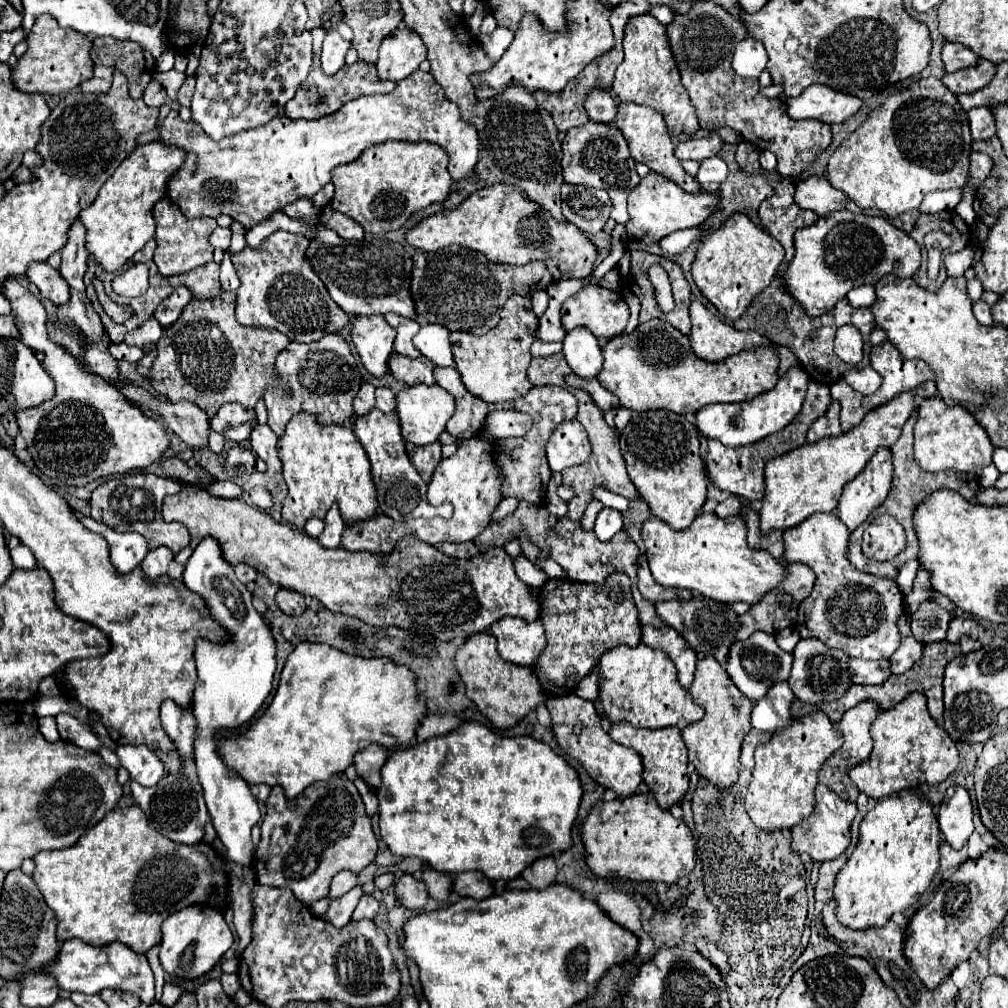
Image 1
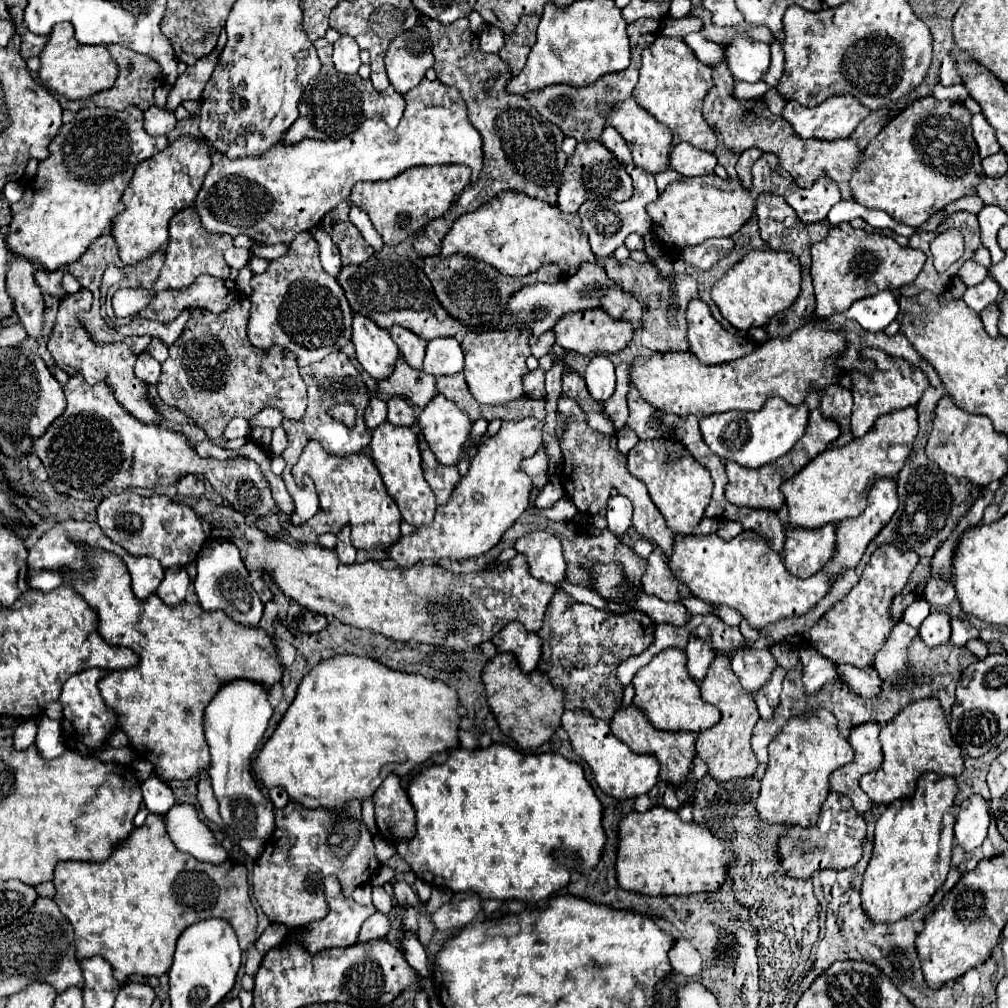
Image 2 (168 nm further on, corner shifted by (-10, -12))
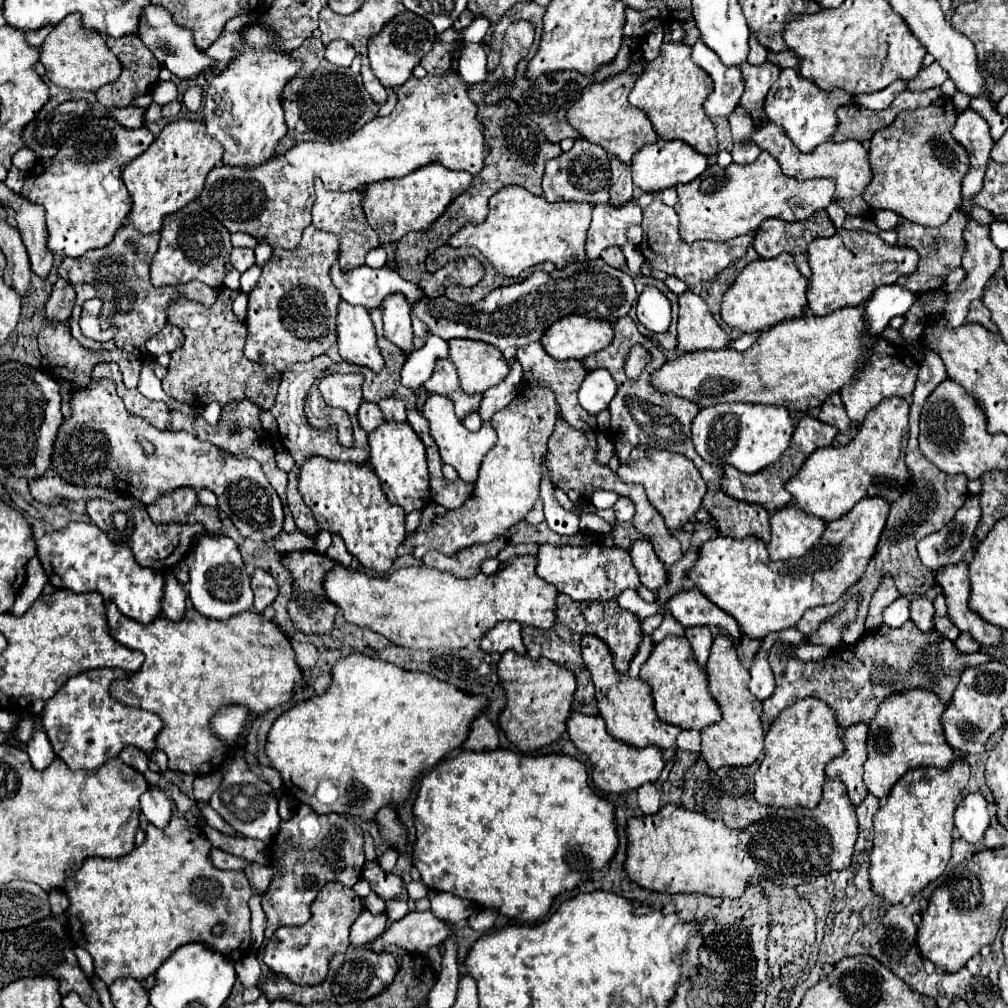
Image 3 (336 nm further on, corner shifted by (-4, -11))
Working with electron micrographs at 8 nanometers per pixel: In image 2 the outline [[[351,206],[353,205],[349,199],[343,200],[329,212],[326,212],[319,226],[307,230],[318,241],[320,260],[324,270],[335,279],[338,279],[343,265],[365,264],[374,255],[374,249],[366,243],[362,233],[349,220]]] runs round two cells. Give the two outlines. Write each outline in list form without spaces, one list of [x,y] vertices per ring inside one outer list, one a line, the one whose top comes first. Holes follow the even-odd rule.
[[[349,199],[343,200],[326,212],[319,225],[338,247],[343,265],[365,264],[374,255],[374,249],[349,220],[351,206]]]
[[[320,225],[309,228],[307,231],[311,232],[311,236],[314,236],[314,239],[318,241],[320,260],[324,270],[330,276],[338,279],[340,271],[343,268],[338,247],[334,245],[334,242],[331,242],[330,236],[327,236]]]

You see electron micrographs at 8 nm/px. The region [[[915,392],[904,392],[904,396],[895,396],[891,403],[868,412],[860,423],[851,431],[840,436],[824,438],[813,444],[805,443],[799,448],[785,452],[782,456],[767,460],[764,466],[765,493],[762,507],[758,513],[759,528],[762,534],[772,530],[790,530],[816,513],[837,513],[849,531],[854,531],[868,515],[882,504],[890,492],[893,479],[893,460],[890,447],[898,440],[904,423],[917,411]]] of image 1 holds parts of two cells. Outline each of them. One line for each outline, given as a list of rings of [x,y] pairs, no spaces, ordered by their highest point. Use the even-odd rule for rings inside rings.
[[[904,392],[904,396],[895,396],[891,403],[886,403],[883,407],[876,408],[875,411],[868,412],[860,423],[851,431],[840,436],[824,438],[813,444],[805,443],[799,448],[785,452],[782,456],[767,460],[764,466],[765,493],[762,498],[762,507],[758,513],[759,528],[762,534],[767,534],[772,530],[790,530],[796,528],[798,524],[807,520],[809,516],[816,513],[835,513],[837,511],[840,496],[843,488],[850,480],[854,480],[861,472],[868,460],[872,458],[878,447],[890,449],[898,440],[902,433],[904,423],[917,411],[917,399],[915,392]]]
[[[878,447],[872,458],[868,460],[863,470],[843,488],[842,496],[837,507],[838,519],[844,522],[849,531],[854,531],[862,522],[868,519],[868,515],[882,504],[888,497],[893,479],[893,460],[891,451],[885,447]]]

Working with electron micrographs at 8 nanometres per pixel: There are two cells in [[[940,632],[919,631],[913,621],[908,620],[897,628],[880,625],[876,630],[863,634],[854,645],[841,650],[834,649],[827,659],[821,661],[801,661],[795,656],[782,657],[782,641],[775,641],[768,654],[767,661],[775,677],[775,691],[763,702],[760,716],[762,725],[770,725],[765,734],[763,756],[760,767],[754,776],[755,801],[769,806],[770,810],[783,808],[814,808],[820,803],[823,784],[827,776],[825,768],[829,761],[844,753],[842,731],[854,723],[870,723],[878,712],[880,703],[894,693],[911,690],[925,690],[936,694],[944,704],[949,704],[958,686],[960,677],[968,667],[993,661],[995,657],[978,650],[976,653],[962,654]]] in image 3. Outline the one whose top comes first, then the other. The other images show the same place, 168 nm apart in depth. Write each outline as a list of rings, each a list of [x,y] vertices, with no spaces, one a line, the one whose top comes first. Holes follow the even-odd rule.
[[[911,620],[897,628],[880,625],[878,629],[863,634],[849,648],[834,649],[827,659],[816,662],[801,661],[791,654],[788,654],[788,659],[782,657],[785,645],[782,641],[775,641],[767,654],[775,677],[775,691],[763,702],[761,724],[771,725],[780,712],[807,697],[819,699],[830,707],[840,731],[854,723],[870,723],[880,703],[894,693],[925,690],[949,704],[966,668],[995,659],[980,650],[962,654],[954,644],[936,630],[929,633],[919,631]]]
[[[813,697],[796,701],[791,707],[784,709],[765,734],[763,756],[760,767],[754,776],[755,801],[760,805],[769,806],[770,810],[783,808],[814,808],[820,803],[823,794],[823,784],[827,776],[825,768],[829,761],[837,759],[844,753],[842,731],[836,724],[834,715],[824,702]]]

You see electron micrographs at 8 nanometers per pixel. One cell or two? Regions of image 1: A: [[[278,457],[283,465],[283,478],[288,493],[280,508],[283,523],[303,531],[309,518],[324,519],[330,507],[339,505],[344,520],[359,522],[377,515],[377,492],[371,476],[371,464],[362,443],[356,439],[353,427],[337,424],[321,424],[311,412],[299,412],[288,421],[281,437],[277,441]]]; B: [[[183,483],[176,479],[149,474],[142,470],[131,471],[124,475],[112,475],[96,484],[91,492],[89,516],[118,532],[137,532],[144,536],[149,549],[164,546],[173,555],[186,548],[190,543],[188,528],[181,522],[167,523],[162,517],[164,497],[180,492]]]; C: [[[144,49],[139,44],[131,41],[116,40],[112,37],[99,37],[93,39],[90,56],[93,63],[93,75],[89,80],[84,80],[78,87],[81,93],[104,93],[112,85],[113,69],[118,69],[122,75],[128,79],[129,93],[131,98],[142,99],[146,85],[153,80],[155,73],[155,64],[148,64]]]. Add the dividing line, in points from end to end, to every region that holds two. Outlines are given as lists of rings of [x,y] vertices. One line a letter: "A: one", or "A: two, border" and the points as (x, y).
A: one
B: one
C: one

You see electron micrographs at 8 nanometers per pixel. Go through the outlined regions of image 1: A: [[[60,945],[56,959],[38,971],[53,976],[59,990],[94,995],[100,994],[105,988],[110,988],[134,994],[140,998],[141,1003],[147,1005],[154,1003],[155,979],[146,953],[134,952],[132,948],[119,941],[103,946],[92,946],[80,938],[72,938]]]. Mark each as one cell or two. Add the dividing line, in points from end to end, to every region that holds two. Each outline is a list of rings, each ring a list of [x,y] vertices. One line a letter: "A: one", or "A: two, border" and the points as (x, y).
A: one

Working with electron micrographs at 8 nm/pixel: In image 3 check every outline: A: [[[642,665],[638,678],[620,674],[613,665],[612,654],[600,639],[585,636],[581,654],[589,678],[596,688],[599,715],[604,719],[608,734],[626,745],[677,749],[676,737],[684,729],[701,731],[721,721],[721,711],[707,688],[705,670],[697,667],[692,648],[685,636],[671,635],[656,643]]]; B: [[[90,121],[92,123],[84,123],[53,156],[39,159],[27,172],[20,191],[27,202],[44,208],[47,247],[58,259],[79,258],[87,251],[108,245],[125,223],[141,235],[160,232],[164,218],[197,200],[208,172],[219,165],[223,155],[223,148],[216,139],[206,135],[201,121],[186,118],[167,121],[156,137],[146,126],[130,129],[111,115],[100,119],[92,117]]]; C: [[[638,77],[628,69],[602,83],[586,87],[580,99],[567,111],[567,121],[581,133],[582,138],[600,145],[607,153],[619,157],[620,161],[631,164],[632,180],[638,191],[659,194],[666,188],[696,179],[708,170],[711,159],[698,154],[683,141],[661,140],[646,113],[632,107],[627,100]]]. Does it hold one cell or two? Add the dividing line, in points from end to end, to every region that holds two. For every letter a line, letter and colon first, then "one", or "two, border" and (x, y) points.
A: two, border (638, 678), (649, 687), (656, 715), (661, 720), (675, 724), (683, 729)
B: two, border (155, 137), (146, 150), (123, 169), (122, 180), (131, 201), (126, 222)
C: two, border (661, 140), (645, 145), (631, 159), (631, 163)

